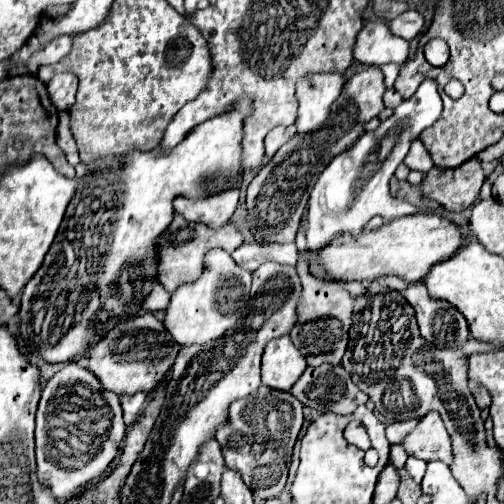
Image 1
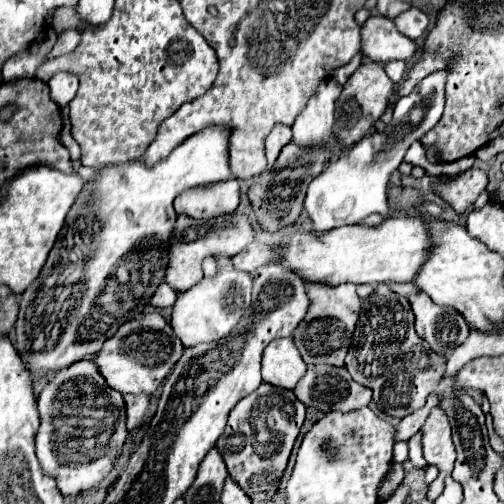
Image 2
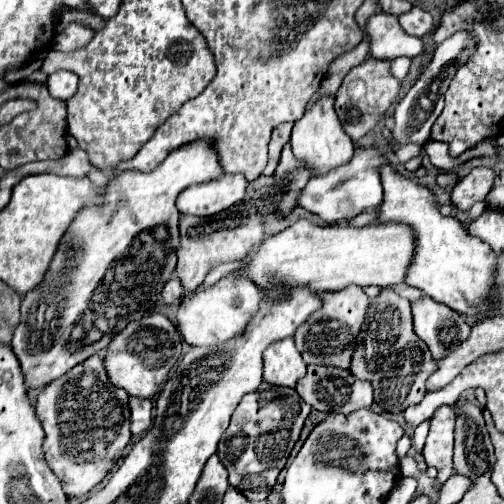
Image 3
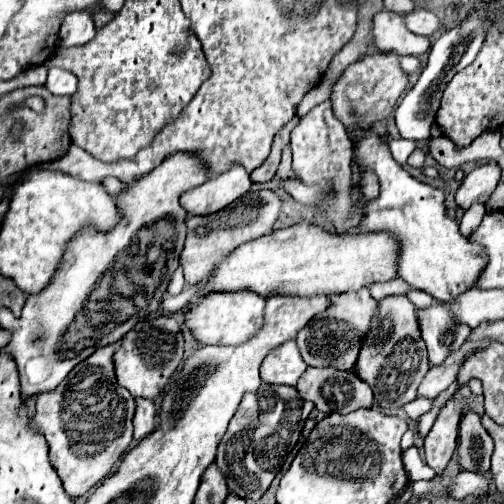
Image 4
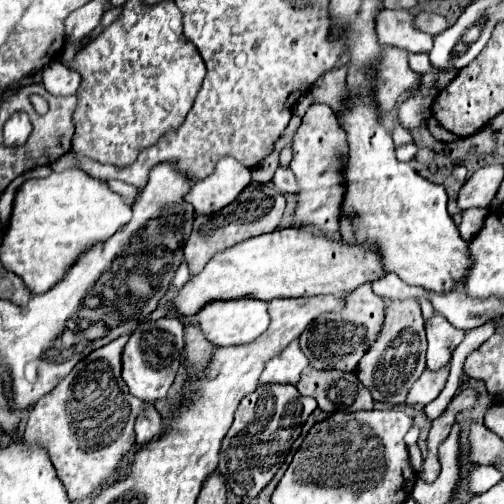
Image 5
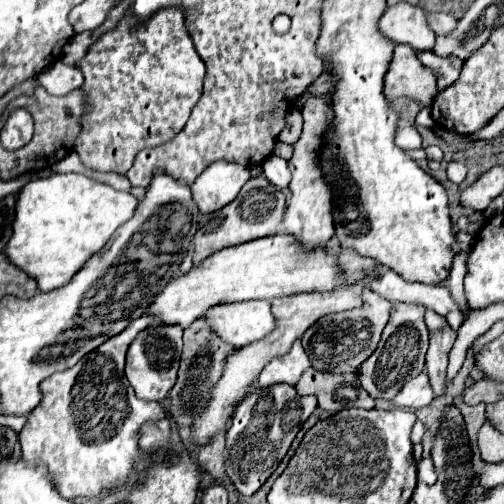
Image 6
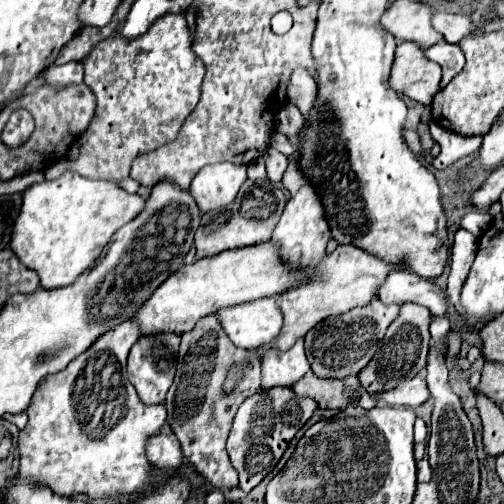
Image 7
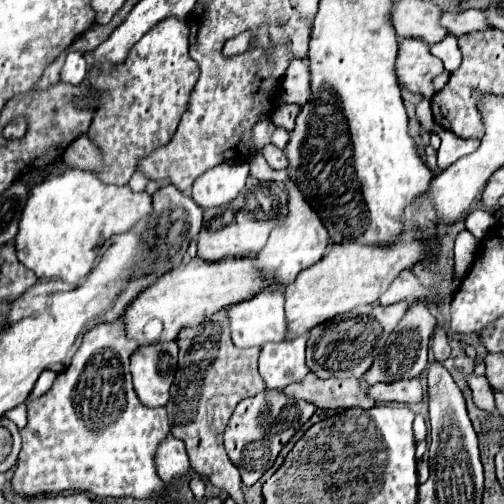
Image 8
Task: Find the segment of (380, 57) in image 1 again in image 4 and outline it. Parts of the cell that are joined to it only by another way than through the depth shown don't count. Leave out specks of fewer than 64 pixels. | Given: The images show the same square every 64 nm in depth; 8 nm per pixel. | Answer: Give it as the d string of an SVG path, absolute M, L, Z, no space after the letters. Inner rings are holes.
M382 10L372 16L374 46L380 52L396 52L398 56L422 56L430 48L426 36L412 34L400 14Z

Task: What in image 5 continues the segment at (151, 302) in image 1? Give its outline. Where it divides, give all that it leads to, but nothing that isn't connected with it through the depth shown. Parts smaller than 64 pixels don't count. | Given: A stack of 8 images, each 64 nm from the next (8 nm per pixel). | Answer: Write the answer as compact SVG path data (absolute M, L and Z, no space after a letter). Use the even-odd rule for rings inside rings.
M182 262L174 274L174 280L172 280L172 288L182 288L186 282L190 280L190 274L188 274L188 266L186 262Z

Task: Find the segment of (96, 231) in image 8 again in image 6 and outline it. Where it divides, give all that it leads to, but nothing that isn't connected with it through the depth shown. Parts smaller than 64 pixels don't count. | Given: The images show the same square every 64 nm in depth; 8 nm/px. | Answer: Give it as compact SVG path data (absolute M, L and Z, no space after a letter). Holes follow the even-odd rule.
M68 172L30 180L18 192L14 232L4 256L36 280L40 292L50 292L66 284L92 254L100 252L116 228L132 218L136 206L138 200L132 194L114 190L86 174Z

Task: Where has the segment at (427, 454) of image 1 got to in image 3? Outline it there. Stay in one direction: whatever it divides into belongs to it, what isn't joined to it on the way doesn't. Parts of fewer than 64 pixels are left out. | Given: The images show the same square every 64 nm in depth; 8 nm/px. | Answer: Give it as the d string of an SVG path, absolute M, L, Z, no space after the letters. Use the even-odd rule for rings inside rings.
M450 406L436 408L430 418L430 432L424 446L424 460L438 470L434 488L438 490L452 474L452 450L454 450L454 410Z

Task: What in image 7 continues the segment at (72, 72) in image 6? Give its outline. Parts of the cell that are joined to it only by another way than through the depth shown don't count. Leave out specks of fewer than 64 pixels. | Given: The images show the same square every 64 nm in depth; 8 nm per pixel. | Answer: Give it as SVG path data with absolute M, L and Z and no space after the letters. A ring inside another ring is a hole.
M70 62L70 64L64 64L64 66L54 64L42 76L44 76L46 84L52 86L52 88L66 88L66 86L82 82L84 68L82 68L82 62Z

